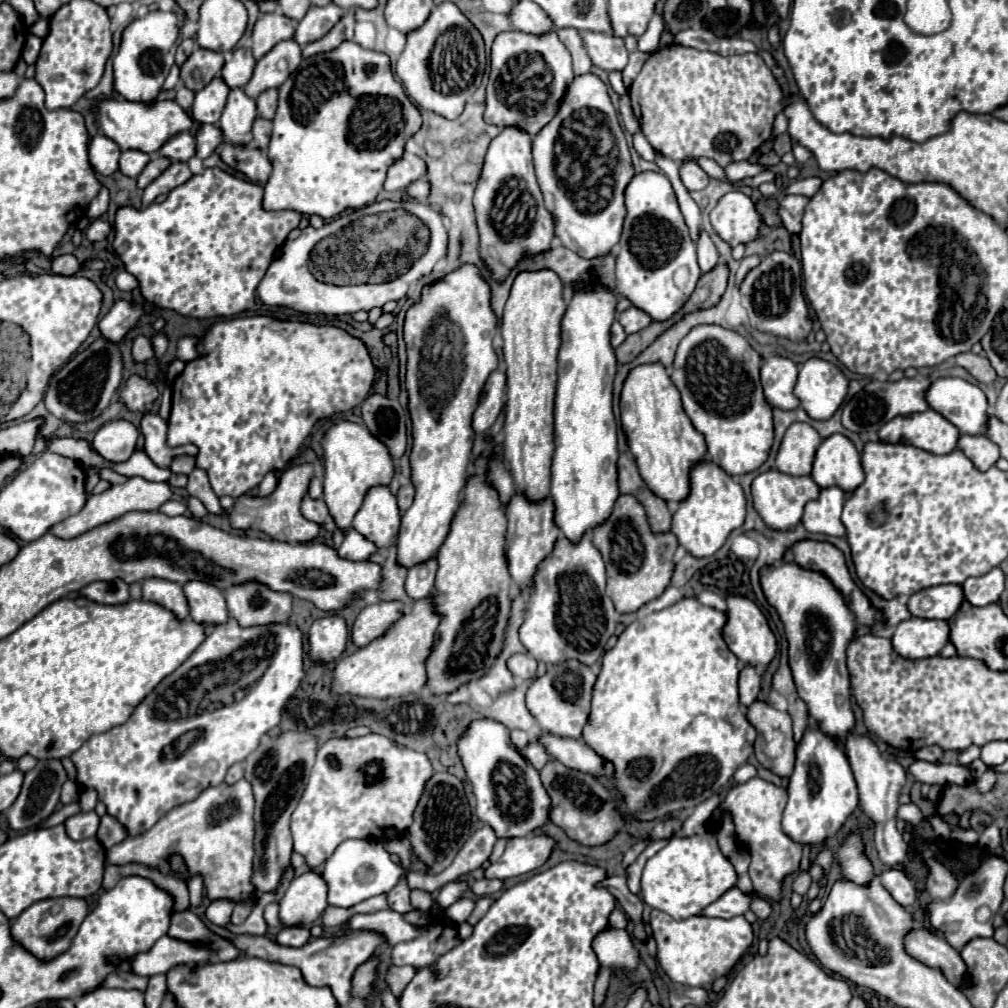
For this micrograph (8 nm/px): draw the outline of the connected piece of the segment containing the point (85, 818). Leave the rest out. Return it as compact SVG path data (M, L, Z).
M89 811L89 813L77 813L73 817L69 817L65 821L65 827L67 827L67 835L75 841L79 839L87 839L87 837L93 837L97 833L97 825L99 825L99 815L95 811Z

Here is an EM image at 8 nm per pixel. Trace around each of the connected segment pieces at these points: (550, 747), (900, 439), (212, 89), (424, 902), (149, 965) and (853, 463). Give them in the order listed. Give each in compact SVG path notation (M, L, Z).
M543 733L539 743L545 745L549 755L553 755L569 769L577 769L581 773L589 773L593 777L605 777L605 779L611 779L615 775L613 765L605 761L601 755L597 755L587 743L581 743L579 739L561 739Z
M927 409L925 413L895 417L893 421L885 423L877 435L879 441L905 443L935 455L947 455L955 451L961 437L959 429L933 409Z
M215 77L207 87L203 87L201 91L195 93L195 101L191 107L193 119L199 123L215 125L223 113L227 95L229 95L229 87L225 85L225 81L221 77Z
M411 891L411 905L419 911L429 911L433 907L433 897L425 891Z
M169 935L161 937L147 953L139 953L131 959L135 975L157 975L167 973L177 965L203 965L213 961L215 955L205 947L193 947L185 941L171 939Z
M845 435L827 437L817 449L811 477L821 489L837 485L845 493L853 493L865 479L859 451Z

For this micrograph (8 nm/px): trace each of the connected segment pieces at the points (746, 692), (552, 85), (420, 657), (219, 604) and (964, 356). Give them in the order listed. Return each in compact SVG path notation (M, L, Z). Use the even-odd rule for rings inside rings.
M745 665L741 669L741 675L739 675L739 697L741 697L741 705L743 707L749 707L757 695L761 691L761 675L755 667L749 667Z
M521 31L499 33L491 49L485 121L499 129L517 127L533 137L555 117L573 77L571 55L557 33L543 37Z
M431 599L415 601L411 611L393 623L385 635L371 641L367 647L357 649L353 655L341 657L333 667L331 693L333 695L357 695L357 697L401 697L425 689L425 659L435 643L435 629L439 615L433 611Z
M187 581L183 591L189 603L189 617L199 623L225 623L229 619L223 593L205 581Z
M959 353L955 357L955 363L965 367L979 383L987 383L987 385L993 385L997 373L995 369L989 365L989 359L987 357L981 357L981 355L975 355L975 353Z

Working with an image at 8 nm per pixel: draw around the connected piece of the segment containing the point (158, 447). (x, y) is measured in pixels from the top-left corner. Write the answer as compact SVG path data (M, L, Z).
M145 413L141 421L141 431L145 435L145 445L143 451L159 465L159 467L169 467L171 461L177 455L197 455L195 445L179 445L179 447L169 447L167 445L167 421L161 419L155 413Z

